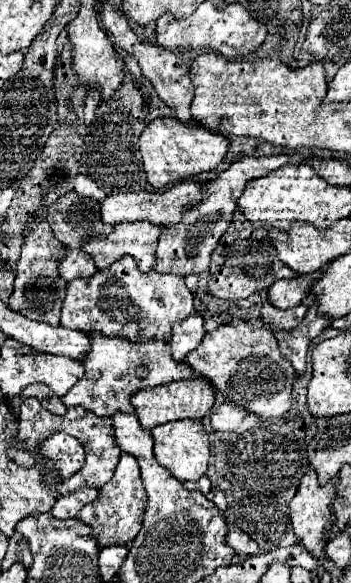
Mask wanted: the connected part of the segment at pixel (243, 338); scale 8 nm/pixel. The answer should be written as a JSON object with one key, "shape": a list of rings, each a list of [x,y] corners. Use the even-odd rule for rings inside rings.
{"shape":[[[244,321],[218,325],[186,355],[186,361],[198,375],[206,377],[218,393],[222,393],[226,403],[238,405],[262,419],[282,417],[290,409],[290,393],[296,375],[290,361],[280,353],[278,341],[270,329],[256,329]]]}

